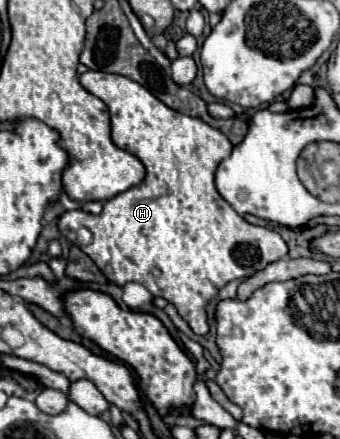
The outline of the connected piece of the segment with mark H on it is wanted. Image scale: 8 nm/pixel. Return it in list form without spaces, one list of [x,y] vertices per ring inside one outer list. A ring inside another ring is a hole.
[[[87,71],[81,75],[81,85],[109,107],[113,143],[119,149],[139,157],[147,169],[147,175],[139,185],[107,199],[99,215],[91,215],[85,211],[63,213],[59,219],[59,231],[71,243],[77,243],[75,231],[87,227],[93,235],[93,241],[79,247],[95,261],[95,265],[109,281],[117,285],[125,285],[131,281],[145,285],[153,297],[163,297],[173,303],[179,315],[197,335],[205,335],[209,331],[205,311],[207,303],[213,301],[229,281],[249,277],[261,271],[267,263],[285,257],[287,245],[277,231],[247,223],[215,189],[215,169],[233,149],[227,135],[197,117],[189,117],[169,109],[151,91],[129,77],[103,71]]]

